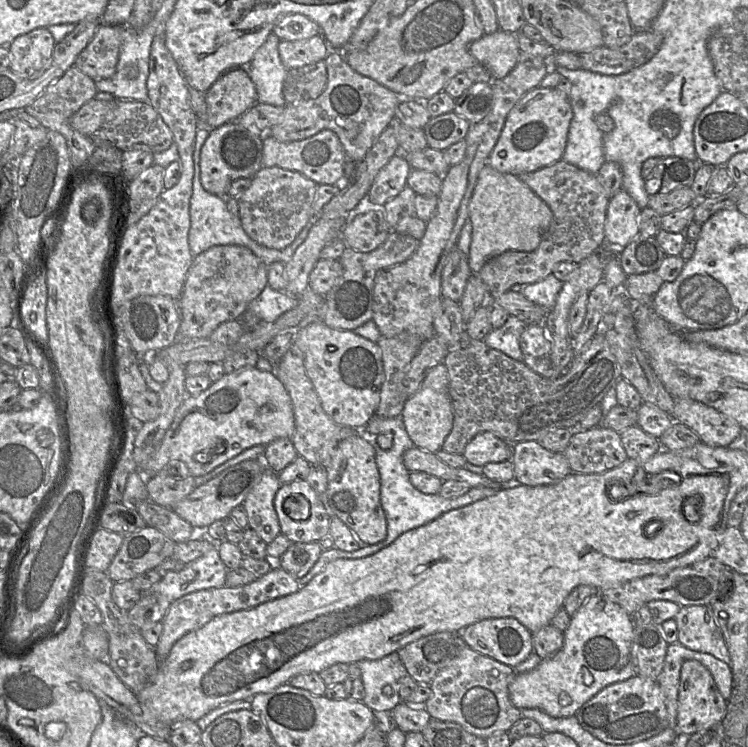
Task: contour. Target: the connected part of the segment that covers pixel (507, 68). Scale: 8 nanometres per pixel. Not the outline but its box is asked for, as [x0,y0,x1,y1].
[469,29,520,79]

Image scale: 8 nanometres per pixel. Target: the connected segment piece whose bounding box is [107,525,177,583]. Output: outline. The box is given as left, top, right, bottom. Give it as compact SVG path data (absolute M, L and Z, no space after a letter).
M151 526L124 537L107 574L115 582L132 580L171 558L177 543Z

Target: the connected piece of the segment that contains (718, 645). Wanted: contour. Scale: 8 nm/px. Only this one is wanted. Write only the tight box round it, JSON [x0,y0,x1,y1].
[675,605,730,665]

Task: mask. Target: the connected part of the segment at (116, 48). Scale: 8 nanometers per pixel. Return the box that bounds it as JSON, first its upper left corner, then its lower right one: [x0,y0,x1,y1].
[74,24,126,82]

